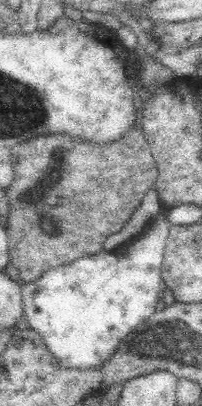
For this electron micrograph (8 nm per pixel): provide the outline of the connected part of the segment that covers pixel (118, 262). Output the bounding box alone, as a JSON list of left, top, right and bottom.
[21,211,172,369]

